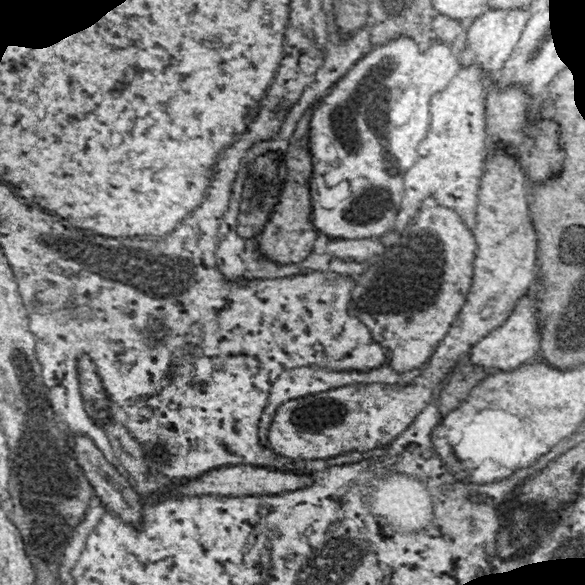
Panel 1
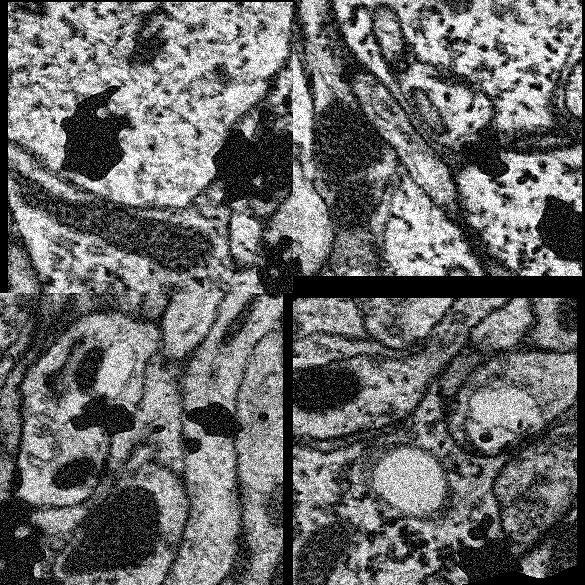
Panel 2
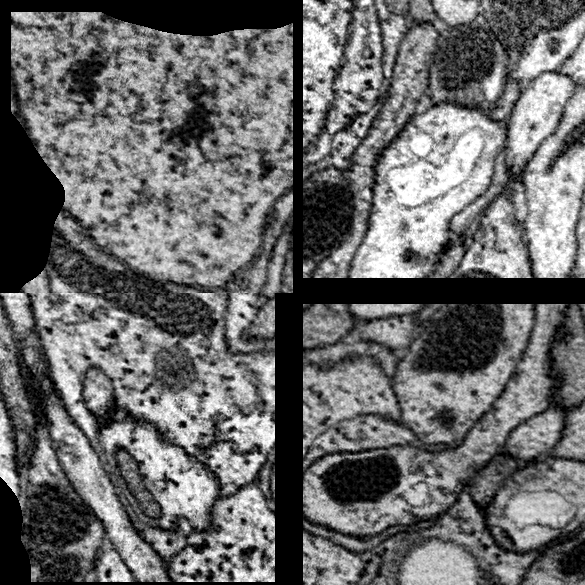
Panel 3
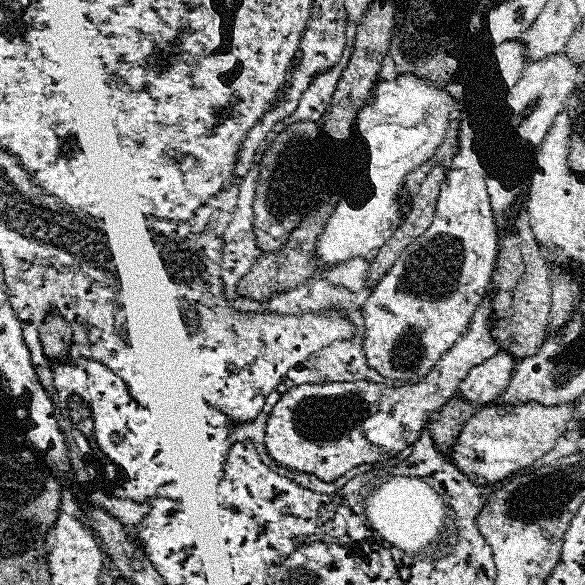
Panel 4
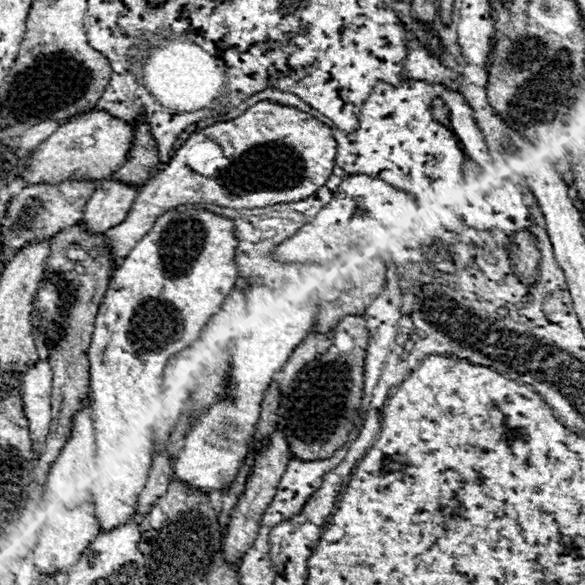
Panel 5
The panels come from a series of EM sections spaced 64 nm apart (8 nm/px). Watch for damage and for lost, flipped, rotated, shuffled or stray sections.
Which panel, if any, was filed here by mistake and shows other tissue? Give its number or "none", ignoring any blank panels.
none

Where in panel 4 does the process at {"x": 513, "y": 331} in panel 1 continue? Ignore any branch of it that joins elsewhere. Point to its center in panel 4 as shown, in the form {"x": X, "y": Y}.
{"x": 484, "y": 383}

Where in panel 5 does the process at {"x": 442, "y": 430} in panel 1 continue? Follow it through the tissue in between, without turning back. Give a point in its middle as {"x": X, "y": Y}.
{"x": 94, "y": 145}

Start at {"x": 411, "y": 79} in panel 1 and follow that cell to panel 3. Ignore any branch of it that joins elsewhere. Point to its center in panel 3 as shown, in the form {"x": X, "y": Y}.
{"x": 444, "y": 159}

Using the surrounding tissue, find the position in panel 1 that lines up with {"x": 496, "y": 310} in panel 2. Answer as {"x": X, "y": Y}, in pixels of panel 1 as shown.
{"x": 492, "y": 336}

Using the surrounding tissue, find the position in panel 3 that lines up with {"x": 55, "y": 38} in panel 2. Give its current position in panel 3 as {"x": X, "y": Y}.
{"x": 102, "y": 110}

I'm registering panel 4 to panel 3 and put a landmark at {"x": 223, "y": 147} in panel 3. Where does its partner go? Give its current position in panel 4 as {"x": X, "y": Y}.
{"x": 198, "y": 80}

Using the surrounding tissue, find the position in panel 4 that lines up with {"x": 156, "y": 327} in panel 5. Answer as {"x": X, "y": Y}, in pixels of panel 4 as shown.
{"x": 436, "y": 263}

